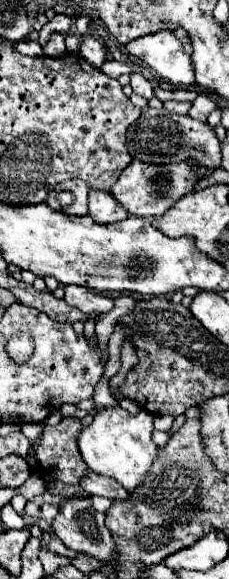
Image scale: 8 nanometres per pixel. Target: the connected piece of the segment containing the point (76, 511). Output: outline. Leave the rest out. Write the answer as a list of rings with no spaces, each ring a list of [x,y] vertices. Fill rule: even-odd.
[[[69,498],[69,500],[63,500],[61,502],[61,508],[59,508],[59,514],[55,516],[53,524],[51,524],[53,532],[61,538],[61,542],[75,550],[75,552],[85,552],[89,556],[95,556],[99,560],[107,560],[107,562],[115,562],[113,558],[117,556],[115,552],[115,542],[105,526],[105,514],[103,512],[97,512],[93,508],[93,502],[91,498]]]

